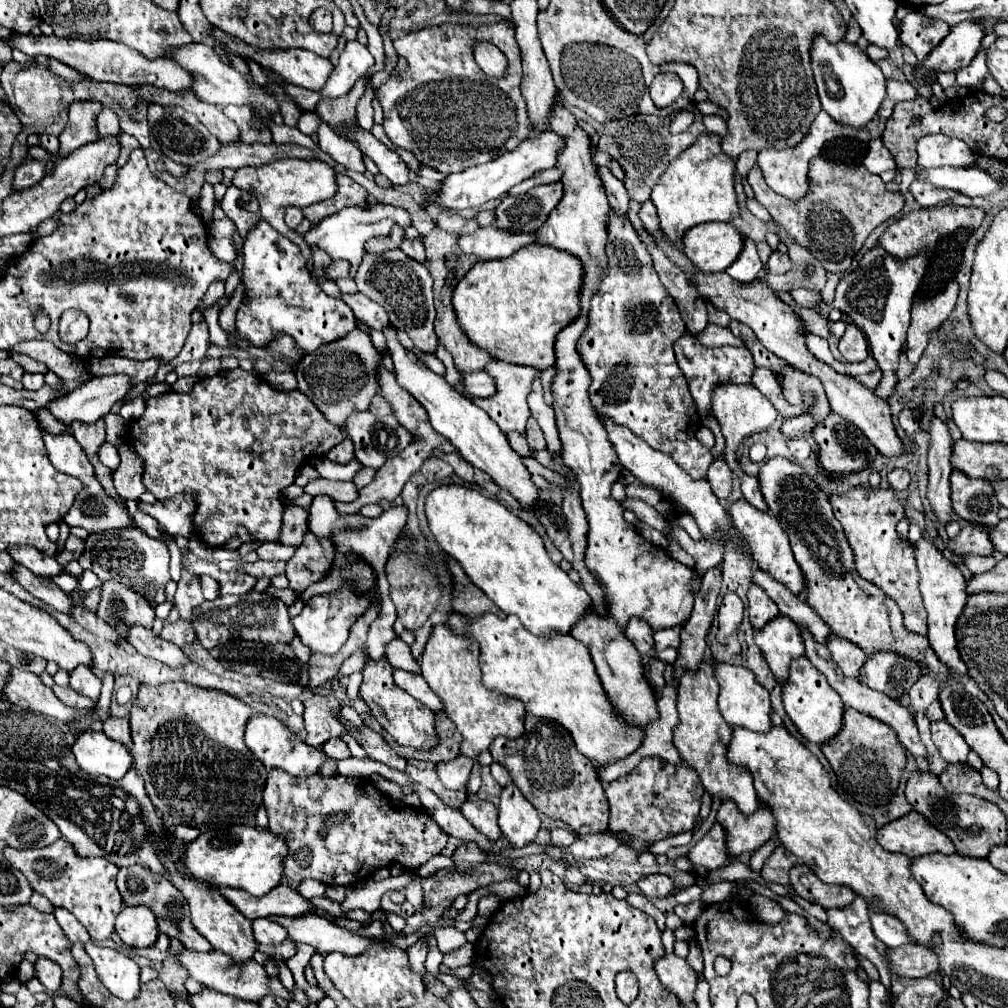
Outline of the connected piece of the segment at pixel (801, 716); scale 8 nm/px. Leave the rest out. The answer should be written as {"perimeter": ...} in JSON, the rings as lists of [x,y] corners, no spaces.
{"perimeter":[[[805,656],[791,662],[789,678],[783,684],[783,706],[793,724],[799,728],[799,732],[811,742],[823,744],[829,738],[833,738],[841,728],[843,702],[839,694],[827,684],[827,680],[823,680],[823,676],[819,676],[819,670]]]}

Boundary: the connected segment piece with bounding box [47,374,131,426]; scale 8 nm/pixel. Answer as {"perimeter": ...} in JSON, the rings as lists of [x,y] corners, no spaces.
{"perimeter":[[[95,376],[71,394],[65,394],[63,398],[51,402],[47,410],[67,426],[71,422],[97,422],[111,412],[113,404],[125,396],[129,388],[131,384],[127,376]]]}

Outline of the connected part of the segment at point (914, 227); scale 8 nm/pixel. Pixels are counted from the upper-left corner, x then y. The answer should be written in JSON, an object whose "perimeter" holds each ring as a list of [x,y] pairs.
{"perimeter":[[[945,204],[945,206],[939,206],[939,208],[921,208],[921,210],[915,210],[915,212],[909,212],[905,214],[901,220],[893,222],[885,232],[883,236],[879,238],[879,246],[885,248],[891,256],[899,258],[899,260],[905,260],[909,256],[915,256],[919,250],[931,250],[933,248],[933,242],[939,238],[939,236],[947,236],[951,232],[955,232],[959,226],[967,228],[967,230],[975,230],[981,226],[981,220],[985,218],[985,212],[981,208],[975,208],[975,206],[955,206],[955,204]]]}

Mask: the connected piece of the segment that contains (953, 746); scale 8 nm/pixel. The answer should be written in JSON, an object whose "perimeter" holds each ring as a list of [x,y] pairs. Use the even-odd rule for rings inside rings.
{"perimeter":[[[937,720],[931,722],[931,732],[933,732],[933,742],[939,746],[943,758],[947,762],[965,762],[967,754],[969,754],[969,746],[963,740],[963,736],[959,736],[959,732],[955,732],[955,728],[951,728],[951,724],[947,724],[947,720]]]}

